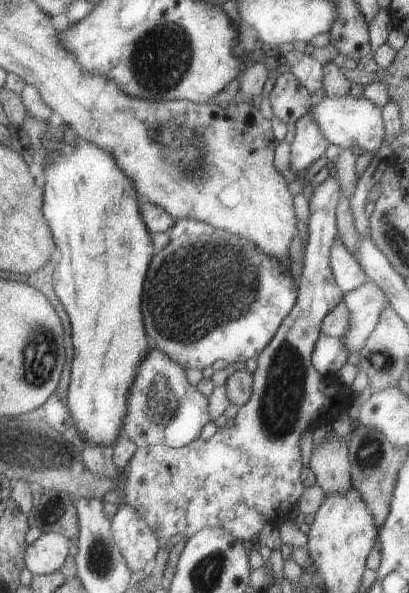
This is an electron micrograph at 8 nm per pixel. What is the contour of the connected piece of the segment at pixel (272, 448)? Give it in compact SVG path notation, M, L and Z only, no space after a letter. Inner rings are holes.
M331 172L327 178L322 182L318 183L315 187L311 189L309 194L309 216L307 217L307 238L304 243L305 252L303 254L303 268L301 271L301 276L297 281L297 296L295 299L295 304L292 306L292 309L288 312L288 315L280 322L276 333L272 336L272 339L266 344L266 347L258 354L256 359L257 366L254 372L251 375L252 385L251 385L251 394L248 398L248 401L239 407L237 414L235 416L233 425L231 427L221 427L217 428L216 431L212 434L208 441L204 441L199 437L195 440L192 440L190 443L183 445L179 448L171 448L164 444L154 444L149 445L143 448L137 448L133 453L133 456L129 459L129 462L126 465L126 469L122 472L123 482L120 485L120 489L125 493L123 499L125 504L131 505L135 510L138 516L143 517L148 527L152 530L152 533L155 533L155 536L161 540L167 540L172 535L180 533L182 539L190 537L193 533L196 533L202 528L222 528L225 532L228 532L235 540L241 541L243 545L246 543L246 549L249 551L250 545L248 545L248 540L252 537L259 537L263 532L264 523L268 522L272 525L273 528L278 528L282 521L288 518L292 518L294 510L296 508L296 503L302 490L304 489L301 479L300 472L304 465L301 458L301 451L299 446L299 439L302 435L302 432L310 426L312 420L318 416L324 415L326 411L340 411L342 405L351 405L353 403L350 400L352 392L348 387L342 385L334 377L323 376L319 374L312 365L311 362L311 353L318 339L320 333L320 326L322 318L331 310L334 309L334 306L340 301L343 301L343 291L338 287L338 284L333 278L333 273L331 272L331 267L329 264L329 249L334 237L338 235L337 227L335 224L335 207L337 206L338 200L341 196L341 187L339 186L339 181L337 177Z

